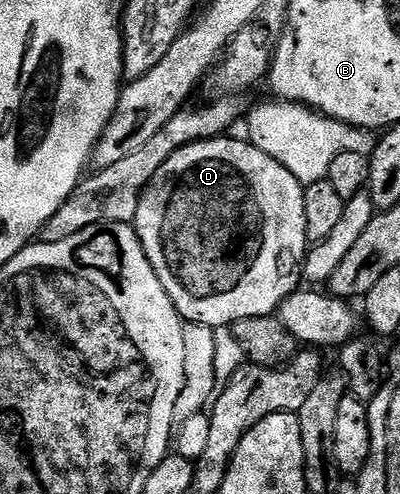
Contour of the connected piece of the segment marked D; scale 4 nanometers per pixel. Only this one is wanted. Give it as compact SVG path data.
M231 135L213 137L210 141L194 141L192 145L178 149L176 153L169 155L169 159L165 159L165 163L161 163L161 171L157 171L157 175L153 175L153 179L147 184L147 189L141 195L133 224L135 234L139 237L141 247L149 259L161 287L165 287L169 299L174 303L175 309L184 322L201 323L214 330L236 325L241 319L270 317L290 293L296 292L300 288L301 270L309 248L306 237L304 188L301 182L293 179L293 175L289 175L289 171L285 171L285 167L281 167L281 163L277 163L277 159L269 159L269 155L265 155L265 151L261 151L246 139L234 141Z

